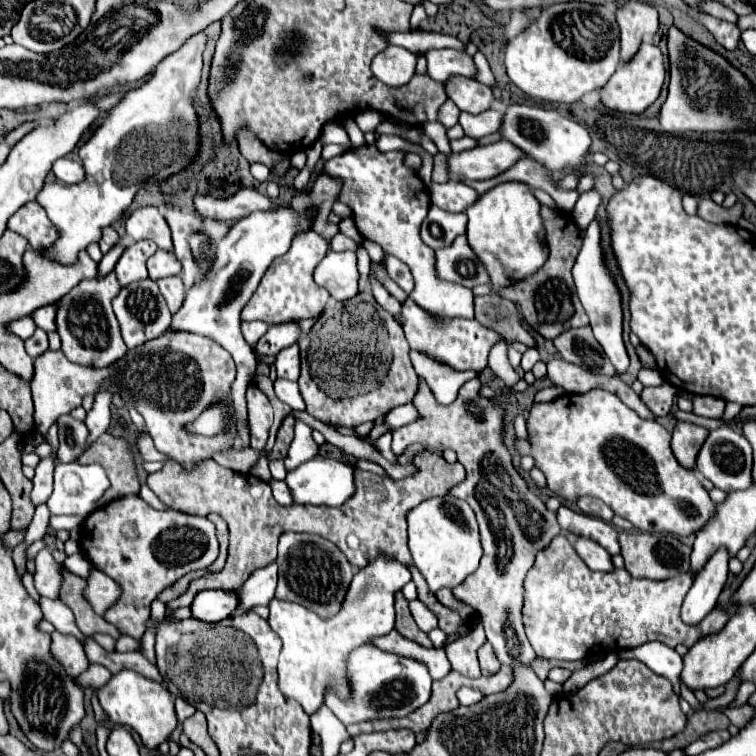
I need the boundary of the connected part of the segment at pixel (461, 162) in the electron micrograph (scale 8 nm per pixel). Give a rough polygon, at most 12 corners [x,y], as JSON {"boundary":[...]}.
{"boundary":[[506,139],[448,157],[450,179],[490,179],[524,153]]}

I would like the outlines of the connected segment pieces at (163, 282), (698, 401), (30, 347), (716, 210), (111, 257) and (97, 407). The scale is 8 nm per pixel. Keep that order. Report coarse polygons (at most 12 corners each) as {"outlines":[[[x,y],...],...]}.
{"outlines":[[[180,277],[158,279],[170,311],[182,307],[186,295]],[[692,395],[694,413],[722,417],[726,403],[716,397]],[[36,329],[24,341],[26,353],[32,357],[48,351],[46,331]],[[712,199],[698,203],[698,215],[710,223],[736,225],[742,203],[724,209]],[[120,241],[116,249],[102,257],[98,263],[96,279],[102,279],[114,269],[120,259],[126,241]],[[98,391],[86,415],[94,443],[111,422],[110,391]]]}

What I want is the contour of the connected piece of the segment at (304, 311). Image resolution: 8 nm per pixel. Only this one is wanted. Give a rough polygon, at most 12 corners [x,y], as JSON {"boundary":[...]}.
{"boundary":[[314,231],[274,259],[244,321],[318,315],[330,293],[312,271],[328,243]]}

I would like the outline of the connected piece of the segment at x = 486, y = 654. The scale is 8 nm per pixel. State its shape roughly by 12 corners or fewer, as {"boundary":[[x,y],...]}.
{"boundary":[[484,643],[478,651],[482,675],[500,671],[492,647]]}

